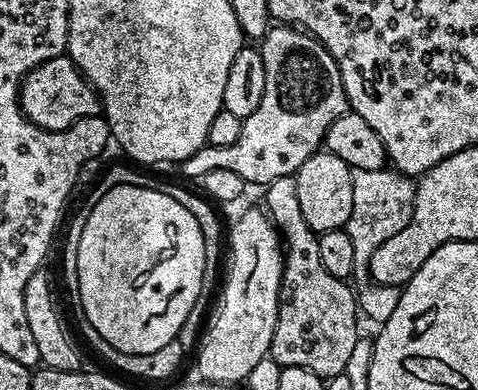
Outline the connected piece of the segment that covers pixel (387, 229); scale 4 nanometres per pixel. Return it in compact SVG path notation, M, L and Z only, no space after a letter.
M350 169L352 174L352 214L348 218L345 230L352 238L352 247L356 250L356 266L354 267L353 279L366 280L372 254L392 234L400 234L404 226L414 213L414 190L415 181L409 176L402 175L397 170L360 170Z

